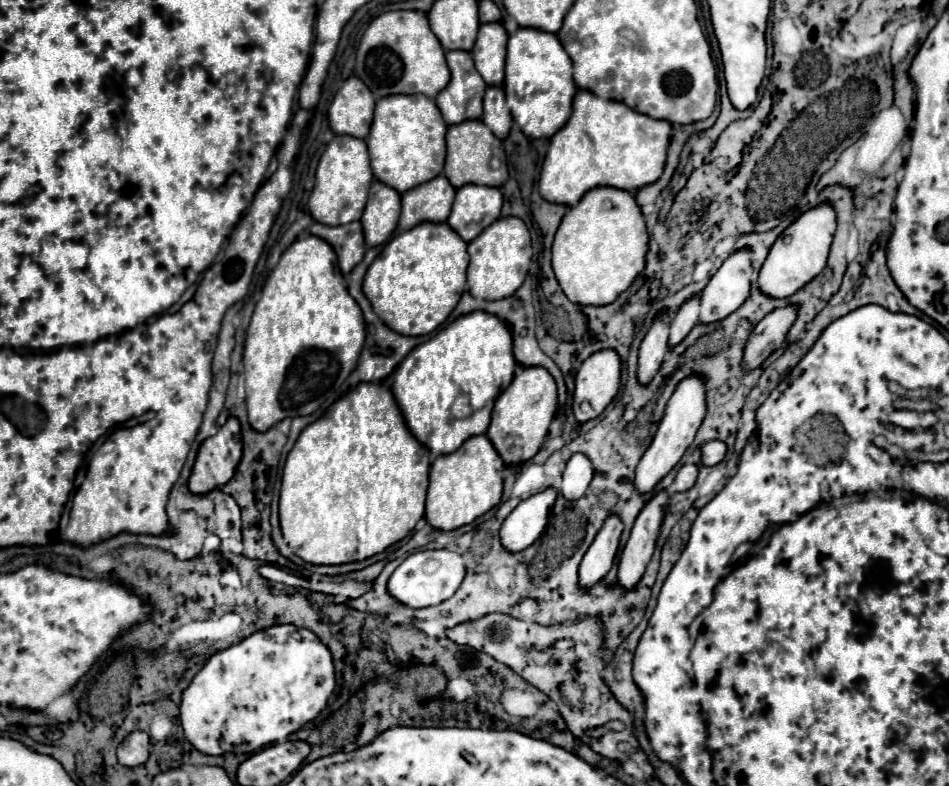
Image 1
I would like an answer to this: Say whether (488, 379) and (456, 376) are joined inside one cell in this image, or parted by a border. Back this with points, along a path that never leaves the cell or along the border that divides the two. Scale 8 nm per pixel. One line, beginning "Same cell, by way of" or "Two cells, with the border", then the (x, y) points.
Same cell, by way of (472, 373)

